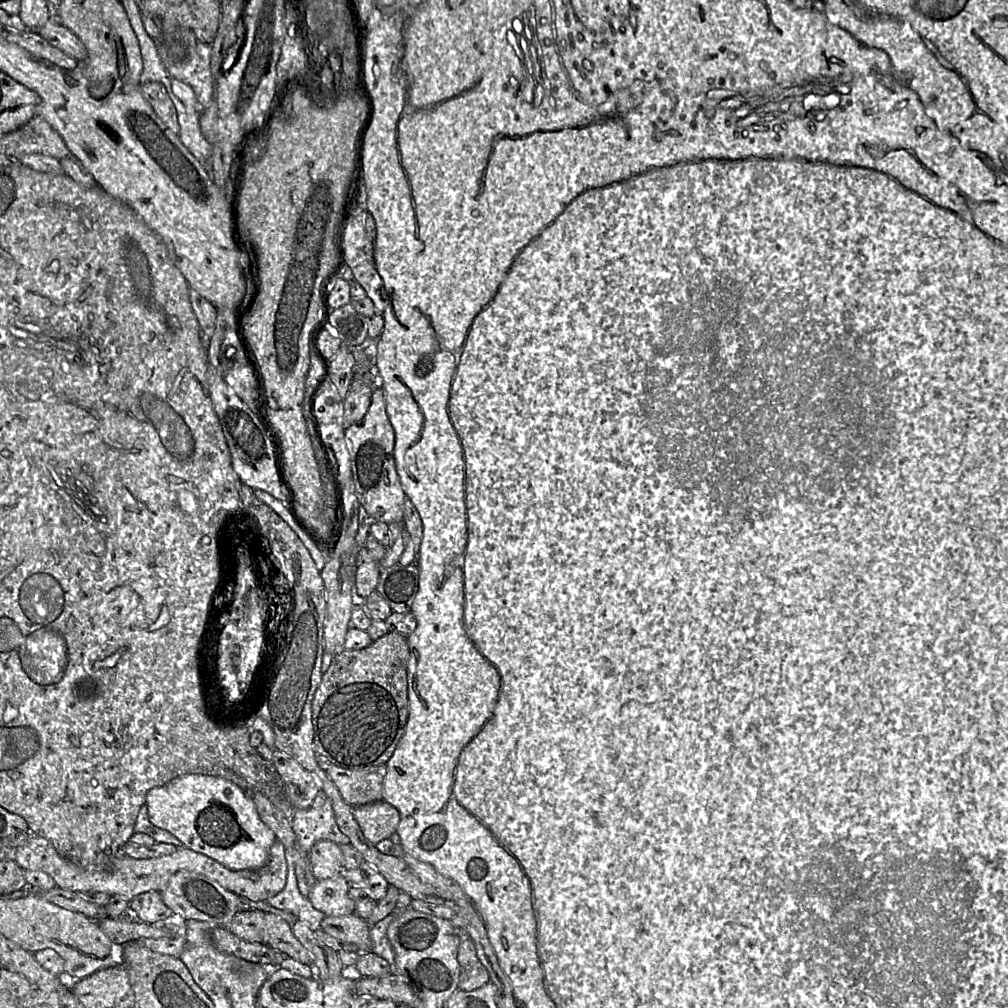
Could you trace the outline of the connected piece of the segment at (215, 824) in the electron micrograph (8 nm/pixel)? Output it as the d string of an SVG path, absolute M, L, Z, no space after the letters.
M185 775L146 794L148 819L152 825L174 835L188 849L204 854L231 870L258 870L269 859L269 851L277 840L274 832L260 819L251 794L234 783L217 776Z

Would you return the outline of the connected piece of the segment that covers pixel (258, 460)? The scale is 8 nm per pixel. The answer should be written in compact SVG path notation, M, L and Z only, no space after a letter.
M209 361L207 382L213 408L221 424L230 451L232 467L240 478L241 483L252 489L268 492L290 508L292 505L292 488L287 486L282 479L278 448L275 443L275 437L269 430L269 425L242 402L225 383L222 374Z

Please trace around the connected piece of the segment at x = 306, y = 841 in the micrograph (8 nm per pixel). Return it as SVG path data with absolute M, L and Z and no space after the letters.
M328 799L319 808L294 810L290 823L300 847L308 853L320 840L329 840L338 845L350 843L350 839L339 829Z

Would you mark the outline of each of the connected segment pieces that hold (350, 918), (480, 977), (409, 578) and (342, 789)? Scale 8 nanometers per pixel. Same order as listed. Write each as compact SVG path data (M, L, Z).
M355 913L340 917L325 916L321 930L338 940L356 945L358 953L371 950L370 926Z
M470 937L460 940L457 960L460 965L459 989L472 991L490 982L488 970L478 959L475 944Z
M399 563L383 568L380 572L379 582L376 587L377 593L388 603L396 613L411 612L412 604L419 588L419 569L416 564L403 566Z
M329 764L325 771L344 801L353 808L383 800L386 764L364 769L344 769Z

